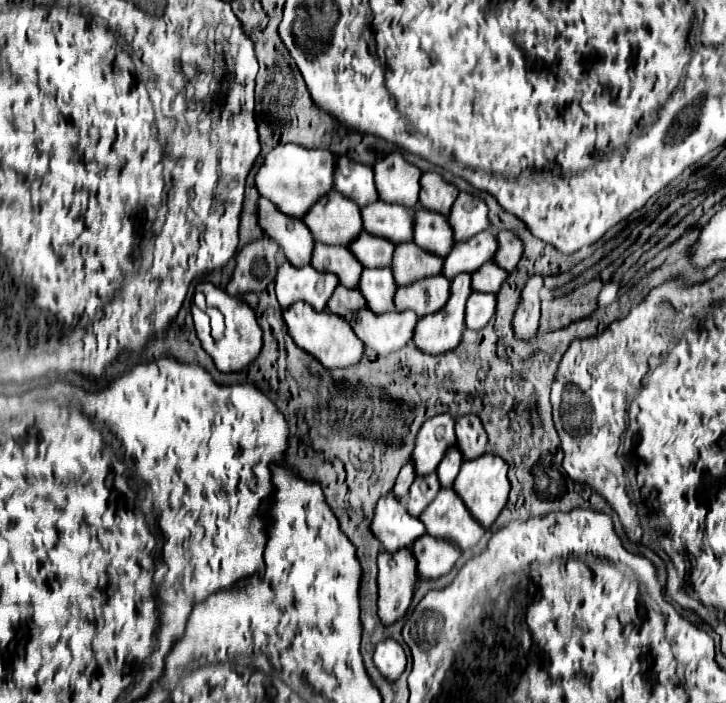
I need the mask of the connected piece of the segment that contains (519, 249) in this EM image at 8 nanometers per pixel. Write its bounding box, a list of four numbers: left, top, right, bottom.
[495,230,523,272]

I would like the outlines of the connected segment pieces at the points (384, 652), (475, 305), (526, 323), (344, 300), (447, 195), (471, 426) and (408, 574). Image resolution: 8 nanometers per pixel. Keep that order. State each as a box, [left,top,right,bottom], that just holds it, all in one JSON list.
[[373,638,407,682],[467,292,497,330],[515,276,543,340],[327,286,367,316],[419,172,459,216],[455,414,487,460],[379,548,419,626]]

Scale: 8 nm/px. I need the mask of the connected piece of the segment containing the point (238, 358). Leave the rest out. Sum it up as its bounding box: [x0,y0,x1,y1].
[195,284,263,372]

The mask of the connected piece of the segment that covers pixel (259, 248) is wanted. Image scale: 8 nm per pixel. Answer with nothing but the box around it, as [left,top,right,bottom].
[227,238,279,296]

